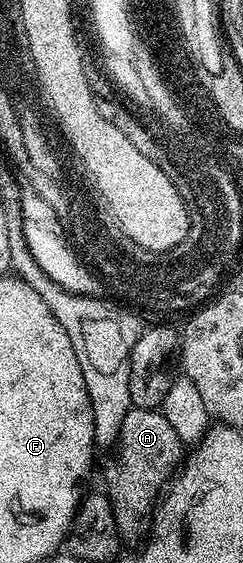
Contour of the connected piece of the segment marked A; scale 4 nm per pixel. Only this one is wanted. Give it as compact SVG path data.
M133 407L122 421L114 454L116 456L104 467L103 490L112 502L114 521L118 525L121 540L125 544L136 545L142 537L147 536L158 500L181 466L186 447L181 443L178 433L174 433L170 421L166 421L163 410Z

